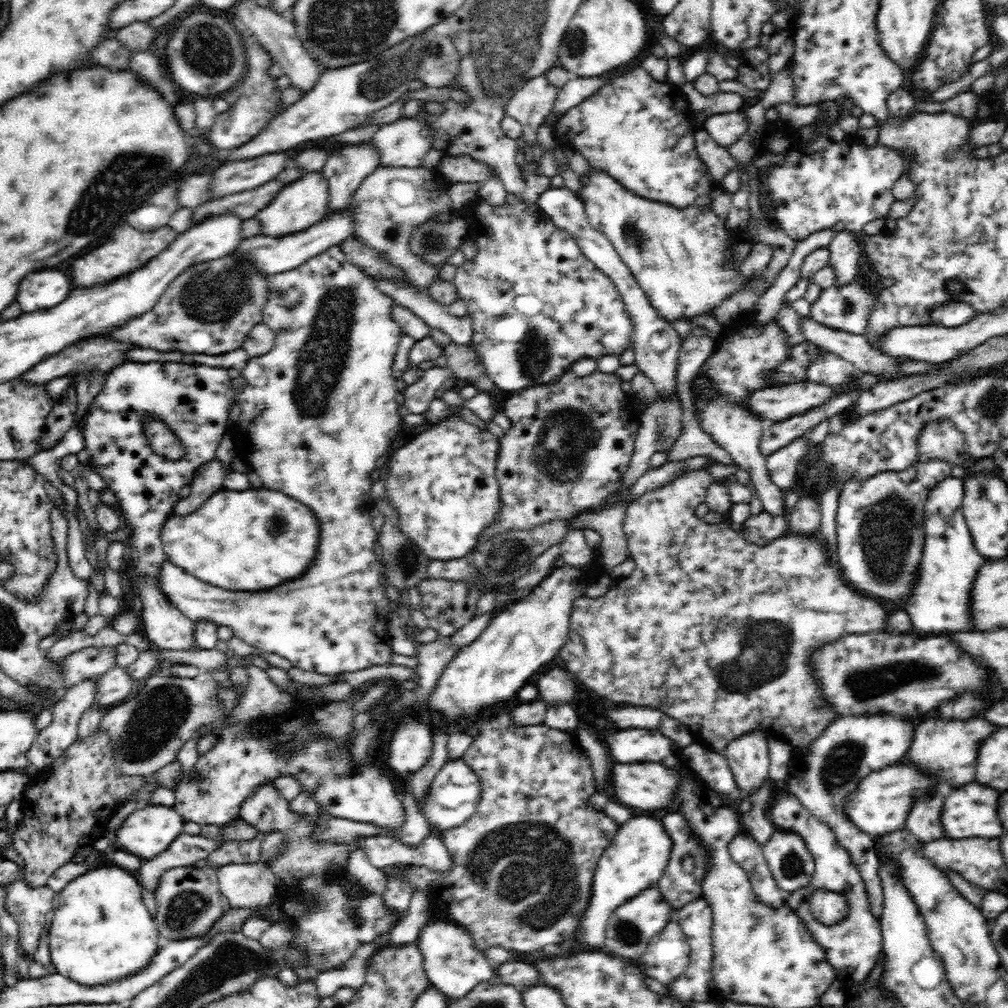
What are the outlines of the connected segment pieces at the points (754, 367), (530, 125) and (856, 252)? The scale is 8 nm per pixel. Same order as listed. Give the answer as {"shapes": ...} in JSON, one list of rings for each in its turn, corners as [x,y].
{"shapes":[[[[752,313],[746,318],[736,319],[729,325],[726,337],[719,335],[716,340],[716,351],[710,354],[700,368],[701,378],[709,382],[713,395],[700,397],[693,393],[696,403],[698,425],[704,435],[710,436],[720,448],[735,459],[742,470],[749,473],[754,488],[757,491],[763,510],[776,516],[786,516],[788,510],[784,505],[785,492],[774,485],[764,457],[760,454],[758,445],[767,422],[762,415],[752,411],[744,400],[750,398],[755,390],[774,387],[772,372],[778,370],[792,354],[795,344],[790,341],[786,329],[775,319],[760,323]]],[[[544,75],[532,78],[526,86],[514,92],[502,106],[504,116],[515,118],[523,126],[524,141],[535,145],[533,169],[539,174],[542,167],[540,149],[536,143],[536,130],[554,110],[556,100],[561,96],[562,87],[549,84]]],[[[844,230],[841,233],[836,233],[827,246],[829,252],[827,265],[833,270],[835,276],[833,286],[836,288],[838,286],[848,286],[848,284],[852,284],[856,280],[858,266],[860,266],[860,262],[858,262],[861,254],[860,243],[860,241],[854,238],[854,233]]]]}

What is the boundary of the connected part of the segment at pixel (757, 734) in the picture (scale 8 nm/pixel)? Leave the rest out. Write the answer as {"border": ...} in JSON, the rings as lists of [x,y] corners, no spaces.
{"border":[[[760,728],[746,731],[730,741],[724,756],[730,763],[734,779],[744,796],[769,780],[769,739]]]}

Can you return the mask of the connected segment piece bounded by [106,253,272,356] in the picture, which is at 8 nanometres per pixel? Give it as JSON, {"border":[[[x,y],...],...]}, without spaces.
{"border":[[[226,253],[221,257],[215,258],[214,260],[207,260],[206,262],[199,262],[195,265],[189,266],[186,270],[183,270],[172,282],[168,285],[168,288],[162,293],[162,296],[158,299],[156,306],[154,309],[150,310],[150,312],[146,312],[146,314],[142,314],[140,318],[134,318],[134,320],[130,320],[130,322],[126,322],[122,328],[118,328],[118,330],[114,330],[114,332],[110,332],[108,337],[114,337],[114,339],[118,339],[122,342],[126,343],[134,343],[134,345],[138,345],[138,348],[152,348],[154,350],[179,350],[187,353],[198,353],[198,354],[207,354],[207,355],[218,355],[218,354],[226,354],[226,352],[230,352],[232,350],[238,350],[238,348],[243,348],[244,341],[248,336],[248,333],[256,324],[260,324],[264,320],[264,308],[266,308],[266,304],[268,304],[268,300],[270,300],[270,294],[272,294],[272,289],[270,289],[270,278],[272,278],[271,274],[262,273],[260,269],[258,269],[258,265],[252,261],[252,257],[248,257],[248,255],[236,255],[236,253]]]}

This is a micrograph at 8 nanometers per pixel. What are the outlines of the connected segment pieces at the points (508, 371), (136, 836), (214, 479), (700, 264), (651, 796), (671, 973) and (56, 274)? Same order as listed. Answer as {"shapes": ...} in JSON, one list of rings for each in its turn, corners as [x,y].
{"shapes":[[[[509,193],[506,204],[500,206],[500,208],[495,208],[495,206],[490,206],[481,199],[476,199],[464,209],[457,210],[456,213],[468,220],[471,230],[467,239],[476,240],[477,244],[479,244],[479,251],[476,258],[466,260],[464,264],[457,267],[452,283],[454,283],[459,296],[465,300],[469,308],[467,313],[472,317],[473,331],[469,345],[482,357],[487,375],[499,390],[514,392],[528,388],[532,384],[554,382],[568,372],[570,365],[578,358],[594,358],[605,354],[621,355],[624,350],[628,350],[632,346],[634,321],[632,321],[632,315],[626,311],[624,297],[616,288],[616,283],[610,278],[610,275],[607,275],[592,263],[570,235],[554,227],[550,217],[541,210],[538,204],[528,206],[517,196]]],[[[148,804],[130,814],[116,836],[120,842],[120,849],[138,856],[143,861],[148,861],[168,850],[171,842],[184,833],[184,823],[184,818],[173,806]]],[[[211,461],[201,467],[196,472],[194,480],[192,480],[192,494],[188,498],[182,498],[174,504],[172,511],[173,516],[190,516],[194,514],[198,508],[202,508],[214,494],[221,492],[224,487],[224,479],[226,472],[222,465],[217,461]]],[[[589,165],[587,173],[578,175],[580,183],[577,197],[582,201],[590,225],[604,233],[619,257],[630,268],[637,283],[644,289],[652,308],[667,322],[682,317],[688,319],[694,314],[709,314],[710,311],[730,296],[744,281],[736,276],[738,266],[725,266],[723,258],[738,239],[744,239],[727,231],[726,223],[716,217],[712,210],[686,208],[679,210],[666,203],[644,198],[627,189],[618,179]]],[[[640,762],[640,764],[614,764],[612,770],[610,770],[610,784],[612,784],[612,790],[614,792],[613,799],[615,799],[620,805],[624,807],[632,806],[632,808],[642,808],[642,810],[656,810],[656,808],[666,808],[673,796],[670,796],[672,792],[675,793],[675,786],[679,781],[679,770],[676,771],[676,767],[668,768],[662,766],[662,764],[654,764],[654,762]]],[[[673,919],[662,933],[655,937],[639,958],[646,977],[660,981],[664,986],[684,974],[689,964],[690,946],[681,926]]],[[[60,270],[34,272],[22,280],[16,301],[24,313],[54,308],[68,298],[74,286],[70,274]]]]}

